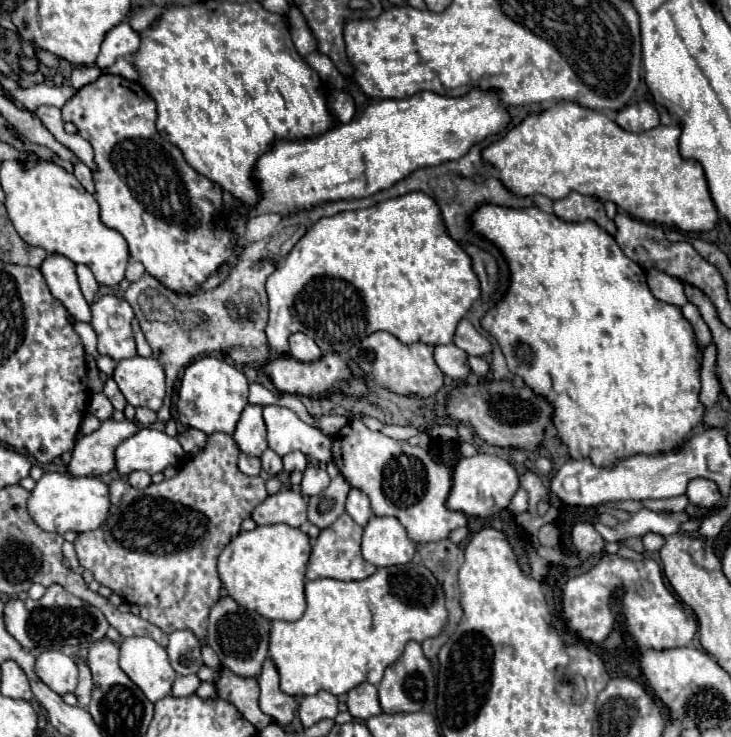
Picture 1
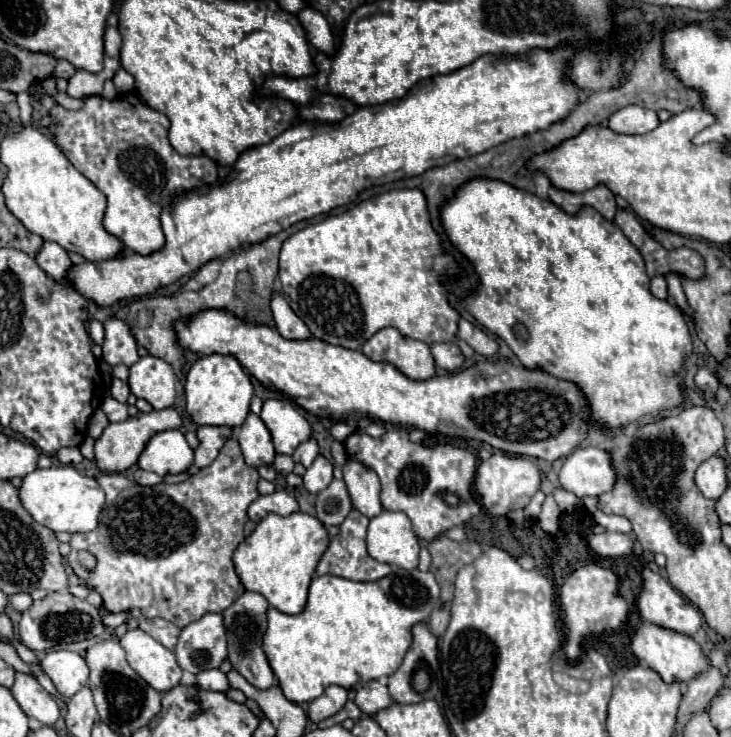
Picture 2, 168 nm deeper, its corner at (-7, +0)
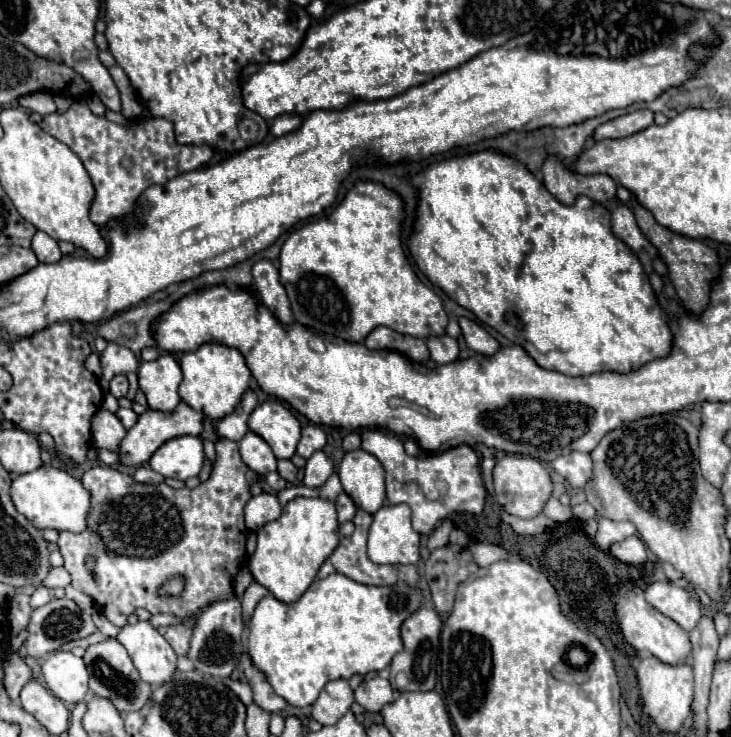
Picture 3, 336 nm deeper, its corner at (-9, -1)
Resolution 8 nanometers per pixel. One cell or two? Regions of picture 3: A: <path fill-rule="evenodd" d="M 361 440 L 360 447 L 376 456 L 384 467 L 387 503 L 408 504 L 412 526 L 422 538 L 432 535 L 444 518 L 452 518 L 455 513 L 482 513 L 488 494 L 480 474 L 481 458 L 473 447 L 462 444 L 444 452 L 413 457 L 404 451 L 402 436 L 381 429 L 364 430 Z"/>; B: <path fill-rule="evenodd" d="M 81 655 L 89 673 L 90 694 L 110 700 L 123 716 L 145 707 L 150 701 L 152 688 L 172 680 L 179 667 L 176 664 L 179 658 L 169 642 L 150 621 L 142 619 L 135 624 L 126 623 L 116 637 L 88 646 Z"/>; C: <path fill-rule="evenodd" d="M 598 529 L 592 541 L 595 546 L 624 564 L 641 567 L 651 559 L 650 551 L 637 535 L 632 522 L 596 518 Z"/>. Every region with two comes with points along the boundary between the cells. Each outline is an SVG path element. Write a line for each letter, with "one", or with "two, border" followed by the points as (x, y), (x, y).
A: one
B: two, border (116, 637), (115, 639), (125, 649), (139, 675), (152, 687)
C: two, border (636, 535), (631, 535), (614, 543), (608, 549), (609, 551)

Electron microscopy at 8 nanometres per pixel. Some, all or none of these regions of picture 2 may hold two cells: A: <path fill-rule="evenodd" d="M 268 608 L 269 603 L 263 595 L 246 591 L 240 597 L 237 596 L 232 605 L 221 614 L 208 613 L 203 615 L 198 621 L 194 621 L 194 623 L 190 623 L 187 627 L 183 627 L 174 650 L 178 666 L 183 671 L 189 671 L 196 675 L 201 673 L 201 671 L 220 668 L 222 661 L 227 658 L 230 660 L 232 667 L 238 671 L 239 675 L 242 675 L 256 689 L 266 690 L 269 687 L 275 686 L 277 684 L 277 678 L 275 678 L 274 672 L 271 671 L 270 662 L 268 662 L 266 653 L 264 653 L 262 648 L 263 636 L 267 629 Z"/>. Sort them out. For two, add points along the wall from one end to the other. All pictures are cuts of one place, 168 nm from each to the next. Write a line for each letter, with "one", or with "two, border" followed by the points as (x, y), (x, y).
A: two, border (221, 613), (225, 635), (227, 657)

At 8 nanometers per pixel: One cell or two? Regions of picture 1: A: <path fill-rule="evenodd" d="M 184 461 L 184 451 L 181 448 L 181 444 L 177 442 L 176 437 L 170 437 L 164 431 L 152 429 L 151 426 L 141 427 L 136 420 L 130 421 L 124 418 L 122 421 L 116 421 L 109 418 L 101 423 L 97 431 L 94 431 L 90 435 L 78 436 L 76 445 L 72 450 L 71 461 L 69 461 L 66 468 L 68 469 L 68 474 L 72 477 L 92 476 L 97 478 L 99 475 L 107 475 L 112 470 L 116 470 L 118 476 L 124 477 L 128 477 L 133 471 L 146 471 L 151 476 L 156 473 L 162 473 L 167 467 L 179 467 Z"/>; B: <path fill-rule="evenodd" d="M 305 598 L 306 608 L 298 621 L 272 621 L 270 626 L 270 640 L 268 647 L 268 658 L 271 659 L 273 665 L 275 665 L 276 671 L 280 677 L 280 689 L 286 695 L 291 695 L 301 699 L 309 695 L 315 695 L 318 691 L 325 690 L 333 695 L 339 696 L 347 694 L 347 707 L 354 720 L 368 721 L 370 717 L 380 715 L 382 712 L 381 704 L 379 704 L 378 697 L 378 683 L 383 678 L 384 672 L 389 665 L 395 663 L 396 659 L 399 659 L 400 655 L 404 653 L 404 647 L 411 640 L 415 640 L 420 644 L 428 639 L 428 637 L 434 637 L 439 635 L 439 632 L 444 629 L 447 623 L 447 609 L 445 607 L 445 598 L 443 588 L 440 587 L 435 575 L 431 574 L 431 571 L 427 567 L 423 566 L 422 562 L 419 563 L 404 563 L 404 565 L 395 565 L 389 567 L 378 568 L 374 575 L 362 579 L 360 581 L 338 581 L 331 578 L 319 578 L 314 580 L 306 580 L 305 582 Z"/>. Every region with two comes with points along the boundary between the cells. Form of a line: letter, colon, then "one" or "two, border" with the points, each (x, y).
A: two, border (141, 427), (115, 450), (116, 469)
B: two, border (376, 685), (367, 681), (360, 682), (346, 693)

